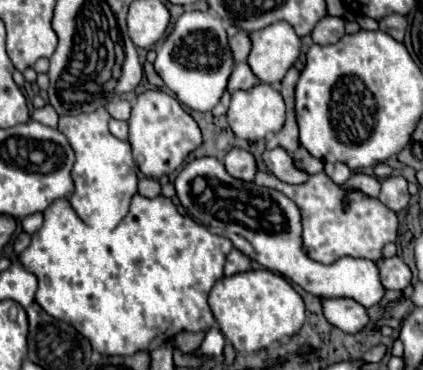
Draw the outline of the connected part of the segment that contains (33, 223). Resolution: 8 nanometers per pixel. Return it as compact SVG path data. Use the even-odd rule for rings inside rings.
M35 212L35 214L31 214L29 218L25 218L25 220L21 222L21 226L23 226L23 230L25 230L27 234L35 234L35 232L41 228L41 224L43 224L43 214L41 214L41 212Z

